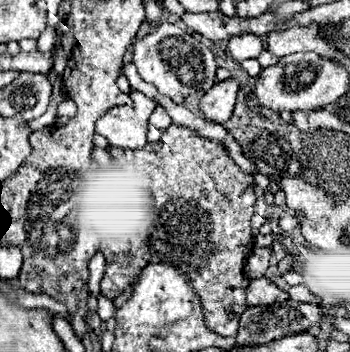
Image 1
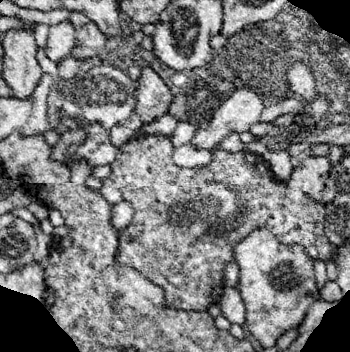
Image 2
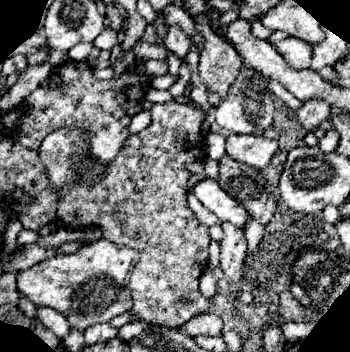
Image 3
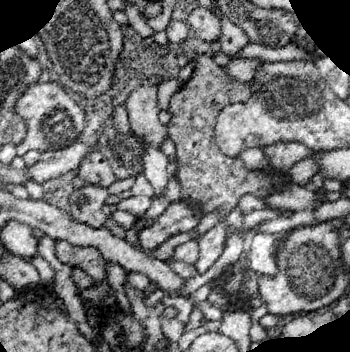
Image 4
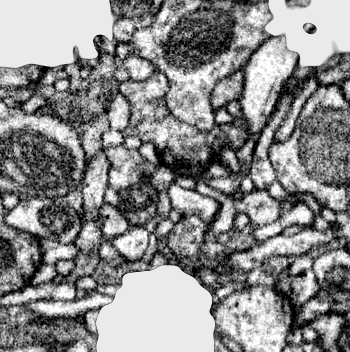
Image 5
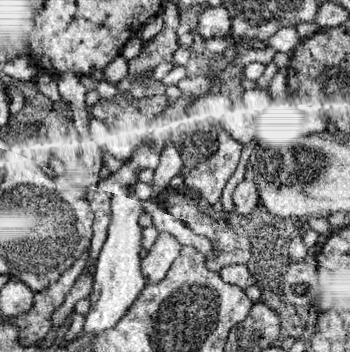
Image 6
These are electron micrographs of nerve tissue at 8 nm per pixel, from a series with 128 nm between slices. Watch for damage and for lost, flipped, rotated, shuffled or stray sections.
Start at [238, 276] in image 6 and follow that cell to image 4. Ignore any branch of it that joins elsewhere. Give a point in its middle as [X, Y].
[241, 70]

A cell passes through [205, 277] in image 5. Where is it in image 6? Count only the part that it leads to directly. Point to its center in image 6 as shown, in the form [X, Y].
[131, 115]

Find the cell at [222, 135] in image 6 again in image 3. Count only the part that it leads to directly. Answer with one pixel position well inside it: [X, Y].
[233, 246]

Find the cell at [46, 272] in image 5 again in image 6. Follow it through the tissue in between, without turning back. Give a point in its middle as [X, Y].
[288, 39]

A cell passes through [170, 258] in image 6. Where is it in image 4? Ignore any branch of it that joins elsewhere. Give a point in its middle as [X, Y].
[281, 156]

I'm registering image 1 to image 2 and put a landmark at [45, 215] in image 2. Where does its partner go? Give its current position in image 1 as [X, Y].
[63, 104]

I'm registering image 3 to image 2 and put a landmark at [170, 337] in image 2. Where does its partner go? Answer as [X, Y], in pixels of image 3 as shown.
[14, 188]

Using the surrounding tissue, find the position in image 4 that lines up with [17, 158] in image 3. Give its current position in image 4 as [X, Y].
[314, 253]

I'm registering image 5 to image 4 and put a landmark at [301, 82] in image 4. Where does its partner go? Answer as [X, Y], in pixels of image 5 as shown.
[195, 20]

